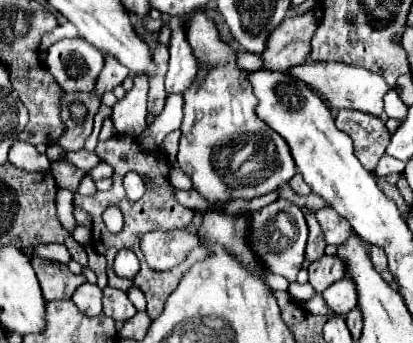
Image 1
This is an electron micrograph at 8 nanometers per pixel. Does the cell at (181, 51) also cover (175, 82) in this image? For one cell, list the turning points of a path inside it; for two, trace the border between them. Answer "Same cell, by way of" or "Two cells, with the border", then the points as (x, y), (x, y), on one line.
Same cell, by way of (184, 74)

